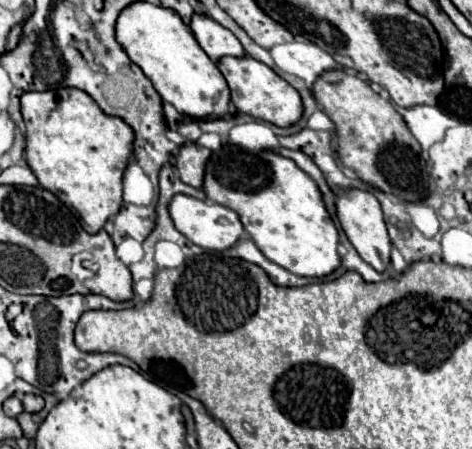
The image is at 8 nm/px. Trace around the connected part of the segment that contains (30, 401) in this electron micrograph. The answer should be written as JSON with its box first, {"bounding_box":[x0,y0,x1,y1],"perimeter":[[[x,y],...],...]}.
{"bounding_box":[23,394,45,414],"perimeter":[[[25,394],[23,396],[23,408],[25,408],[25,412],[35,414],[35,412],[43,410],[43,406],[45,406],[45,402],[43,402],[41,396],[35,396],[35,394]]]}

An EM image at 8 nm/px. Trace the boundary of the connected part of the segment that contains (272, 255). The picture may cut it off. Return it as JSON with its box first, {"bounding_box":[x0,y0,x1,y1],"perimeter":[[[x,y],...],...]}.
{"bounding_box":[203,146,339,278],"perimeter":[[[225,146],[213,152],[203,190],[209,200],[235,210],[257,248],[275,264],[305,278],[325,278],[339,268],[339,232],[325,208],[323,194],[293,160],[277,152],[247,152]]]}

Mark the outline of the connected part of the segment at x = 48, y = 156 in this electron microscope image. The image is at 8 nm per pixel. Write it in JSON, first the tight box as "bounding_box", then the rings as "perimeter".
{"bounding_box":[21,88,133,234],"perimeter":[[[77,88],[27,92],[21,96],[27,126],[25,160],[39,184],[77,210],[83,228],[97,234],[123,204],[123,172],[133,154],[133,128],[117,116],[103,116],[97,102]]]}

